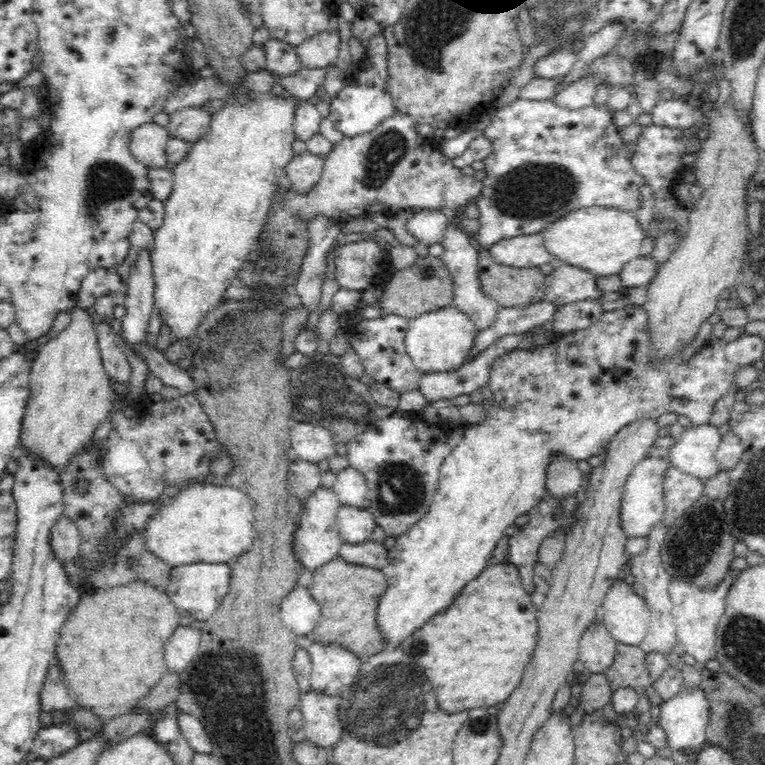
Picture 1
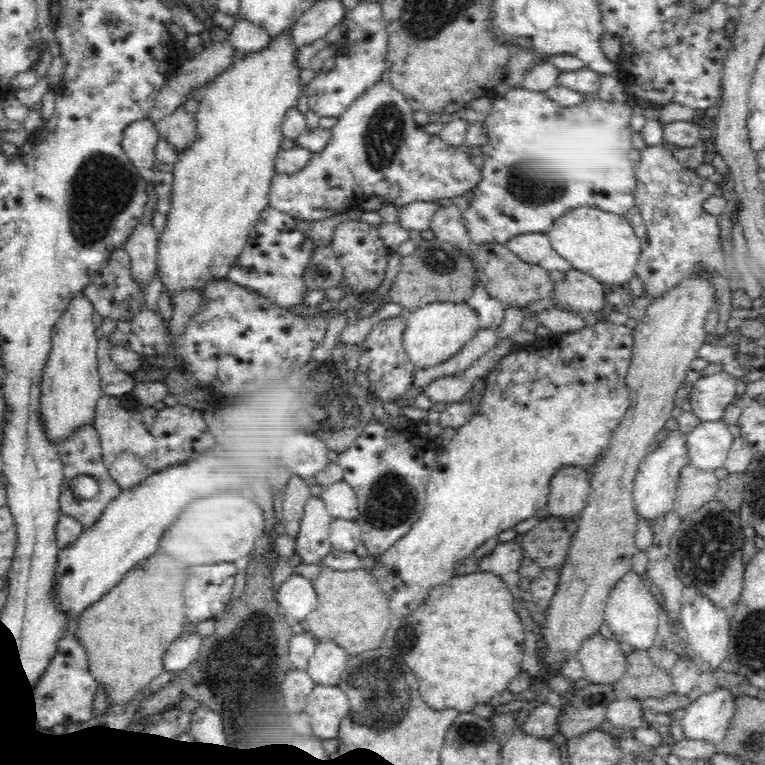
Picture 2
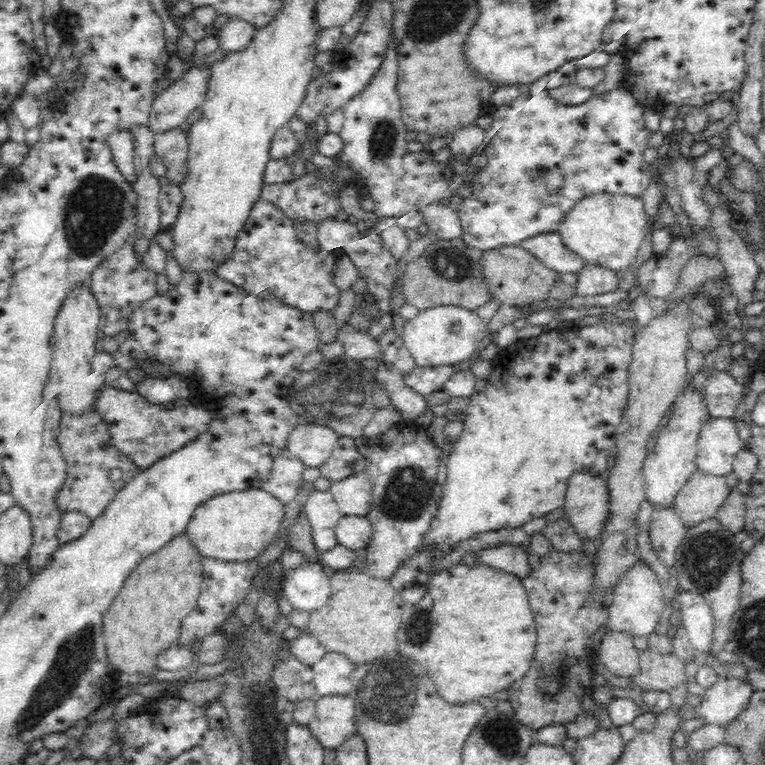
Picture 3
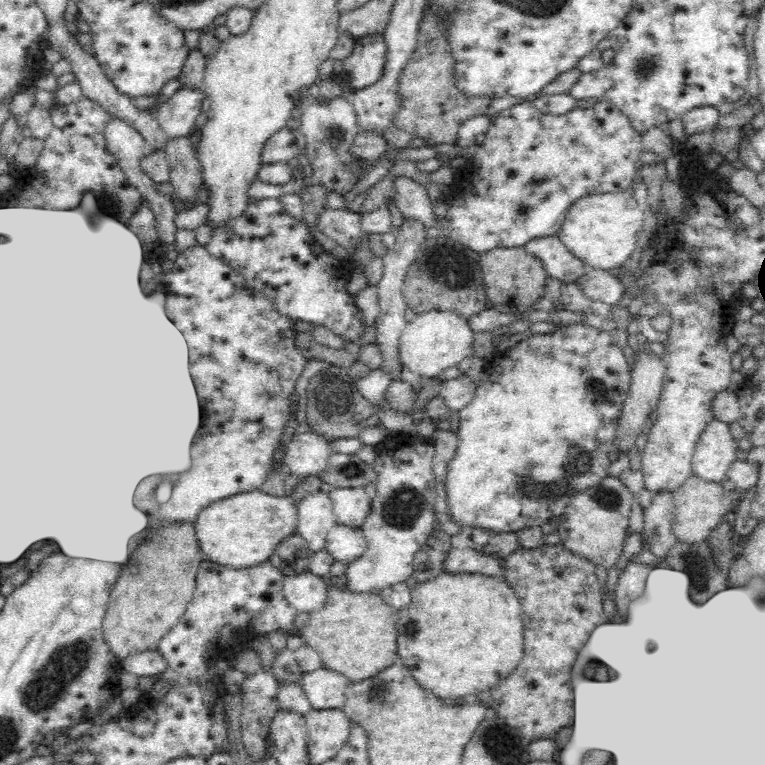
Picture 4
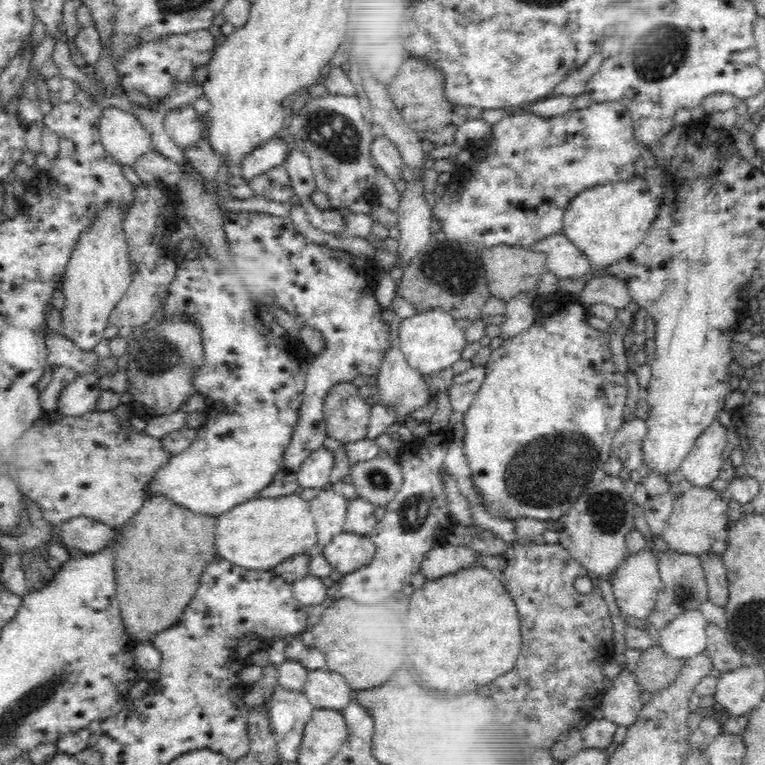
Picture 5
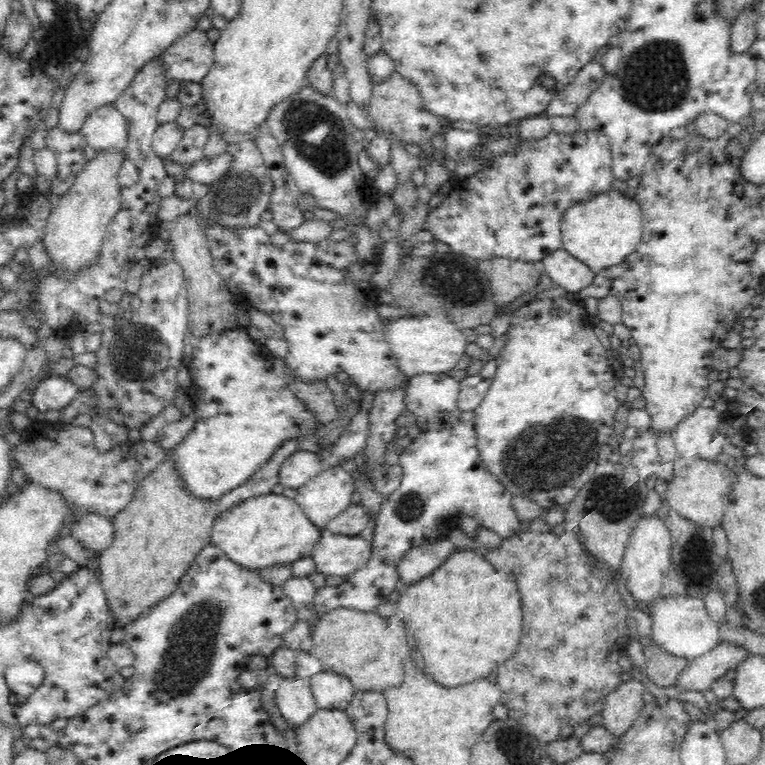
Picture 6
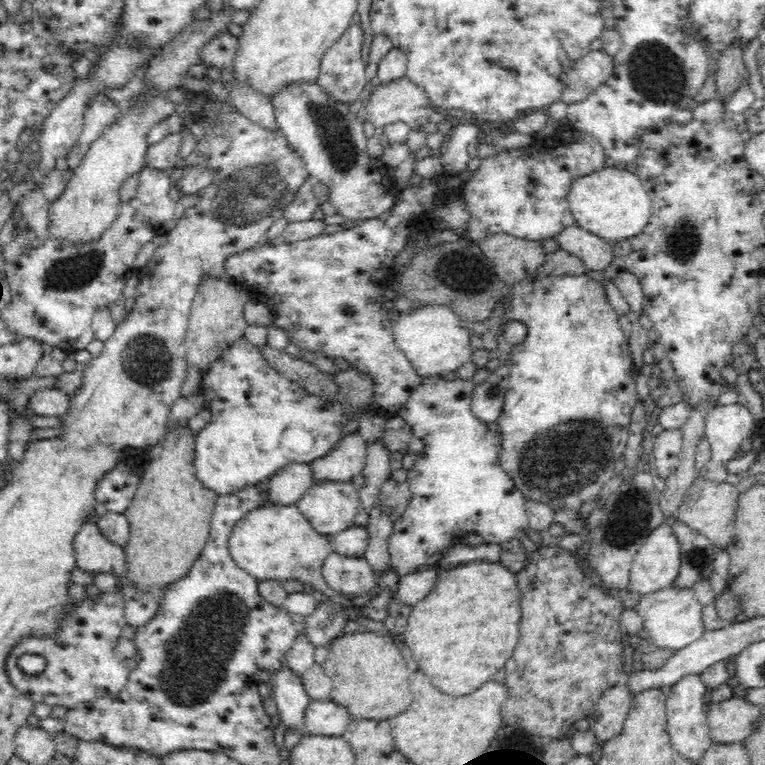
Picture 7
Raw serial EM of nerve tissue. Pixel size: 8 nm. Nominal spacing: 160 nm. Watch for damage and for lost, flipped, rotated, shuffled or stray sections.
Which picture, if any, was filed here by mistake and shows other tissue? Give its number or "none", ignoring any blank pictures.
none

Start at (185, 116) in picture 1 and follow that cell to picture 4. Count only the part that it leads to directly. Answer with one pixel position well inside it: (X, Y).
(187, 176)

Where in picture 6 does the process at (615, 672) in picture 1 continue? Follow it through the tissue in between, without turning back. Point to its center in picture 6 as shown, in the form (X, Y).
(662, 670)

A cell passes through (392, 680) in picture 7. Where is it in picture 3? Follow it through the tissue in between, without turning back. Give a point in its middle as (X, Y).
(362, 620)

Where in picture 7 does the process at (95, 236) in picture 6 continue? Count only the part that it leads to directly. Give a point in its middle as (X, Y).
(92, 200)

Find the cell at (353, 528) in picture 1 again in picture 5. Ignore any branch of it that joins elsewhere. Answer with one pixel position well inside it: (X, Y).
(346, 552)

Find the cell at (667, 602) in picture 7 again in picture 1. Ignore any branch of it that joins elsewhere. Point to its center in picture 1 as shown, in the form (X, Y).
(697, 611)

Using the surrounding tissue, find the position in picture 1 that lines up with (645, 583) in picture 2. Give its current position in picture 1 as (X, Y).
(637, 584)

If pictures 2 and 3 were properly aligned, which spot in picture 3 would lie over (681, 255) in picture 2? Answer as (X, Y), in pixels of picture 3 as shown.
(687, 237)

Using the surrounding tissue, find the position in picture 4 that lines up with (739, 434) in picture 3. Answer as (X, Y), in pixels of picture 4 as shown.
(732, 439)

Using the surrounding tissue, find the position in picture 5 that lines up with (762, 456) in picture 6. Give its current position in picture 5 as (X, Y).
(757, 483)

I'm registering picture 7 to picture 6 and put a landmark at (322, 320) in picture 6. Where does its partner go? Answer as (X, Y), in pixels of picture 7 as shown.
(328, 314)

